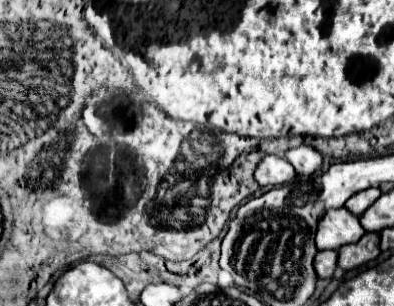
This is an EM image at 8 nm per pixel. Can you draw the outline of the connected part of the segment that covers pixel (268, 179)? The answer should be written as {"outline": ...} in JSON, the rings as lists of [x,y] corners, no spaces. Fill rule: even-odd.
{"outline":[[[267,155],[255,169],[255,179],[261,187],[277,187],[293,181],[293,177],[297,177],[293,165],[277,155]]]}

